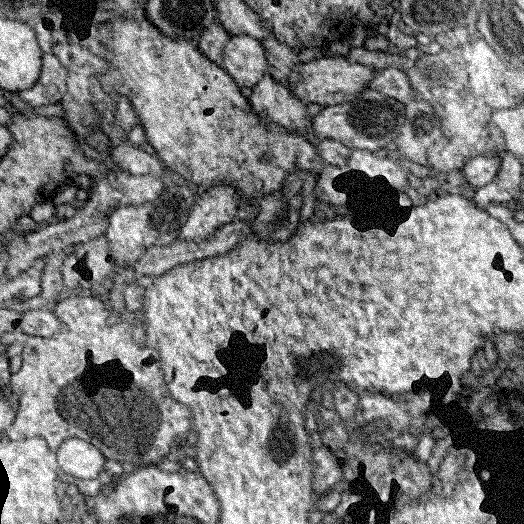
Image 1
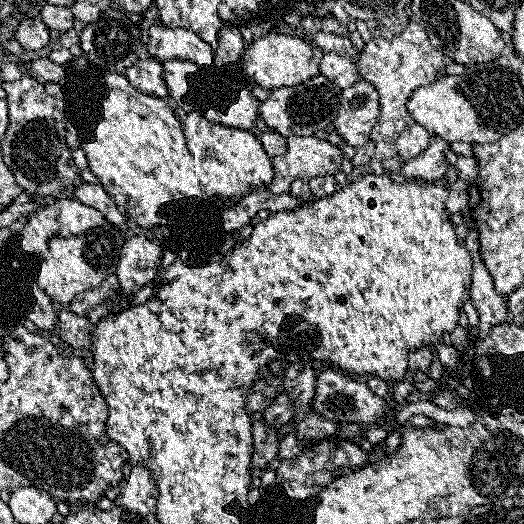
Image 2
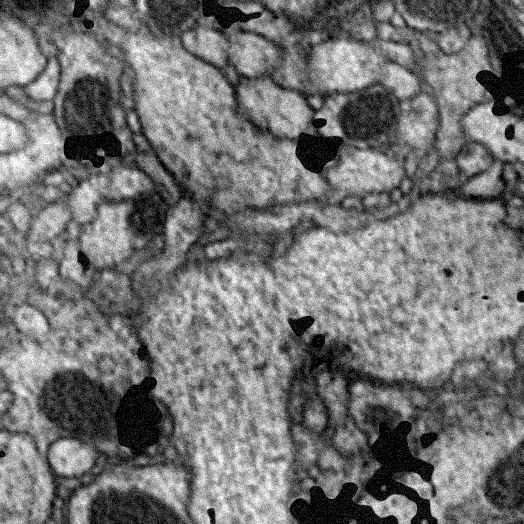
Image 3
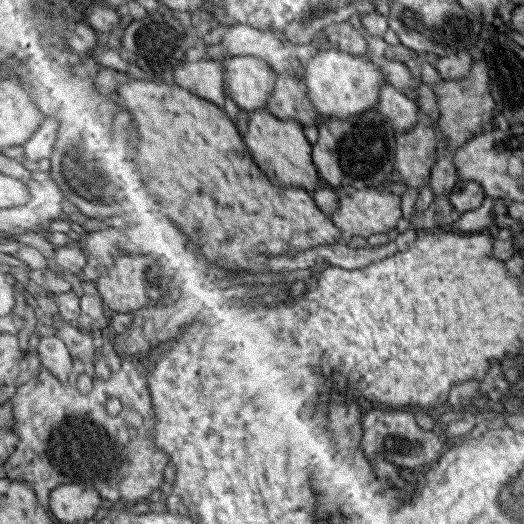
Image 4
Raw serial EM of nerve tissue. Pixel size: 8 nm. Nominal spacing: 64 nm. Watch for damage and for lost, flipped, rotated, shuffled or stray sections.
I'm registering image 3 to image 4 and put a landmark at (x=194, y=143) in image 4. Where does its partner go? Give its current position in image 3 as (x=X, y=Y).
(x=189, y=98)

